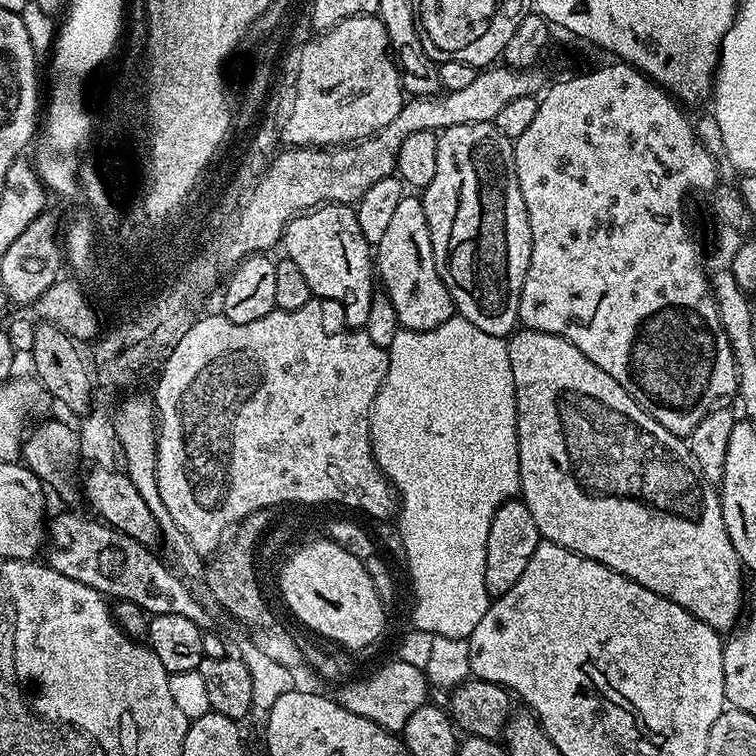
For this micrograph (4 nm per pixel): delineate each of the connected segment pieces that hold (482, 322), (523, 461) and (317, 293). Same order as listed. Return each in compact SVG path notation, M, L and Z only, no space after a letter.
M495 123L491 124L463 124L450 126L437 135L438 167L430 186L422 190L424 209L426 210L426 226L430 226L430 246L434 250L434 262L446 290L452 296L455 311L465 316L478 330L486 330L486 334L507 337L517 327L520 319L520 295L522 286L526 282L526 270L530 266L530 250L532 249L532 235L530 222L526 214L526 202L522 202L522 190L518 186L518 174L514 166L514 144L498 131Z
M524 328L511 333L508 340L510 354L510 370L514 370L514 390L516 391L516 429L518 430L518 466L520 467L520 490L524 504L534 514L534 522L538 522L538 530L543 539L554 542L574 554L584 556L588 560L598 562L642 586L646 590L654 590L654 594L665 596L670 602L678 602L694 618L706 622L721 634L728 634L737 627L742 616L740 603L744 600L745 569L740 563L738 554L730 542L730 534L726 534L726 522L722 522L722 506L717 489L702 474L698 462L694 462L692 451L681 437L676 436L666 426L654 422L650 414L646 414L626 394L606 370L594 366L578 346L566 342L566 338L536 332L532 328Z
M321 204L311 212L296 216L282 237L287 259L298 265L306 277L313 297L333 300L344 307L344 320L349 329L360 330L372 316L372 280L374 284L374 252L360 232L355 207L347 204Z

